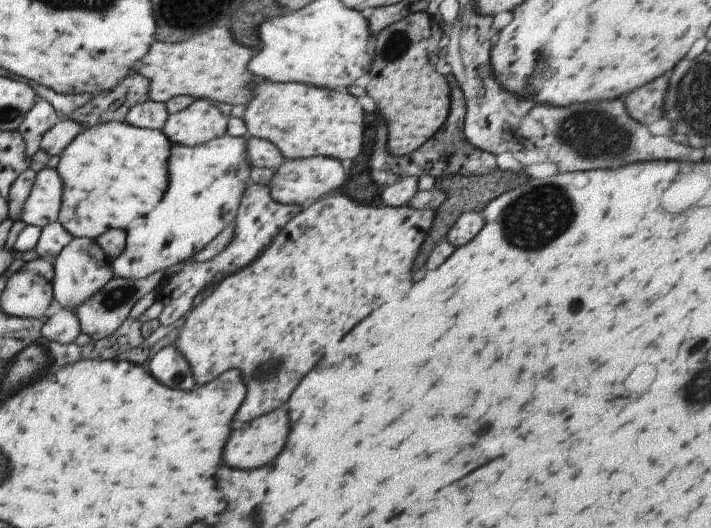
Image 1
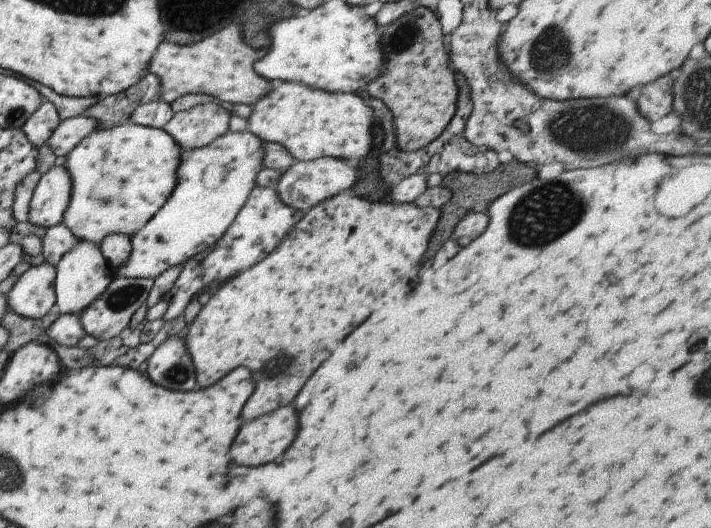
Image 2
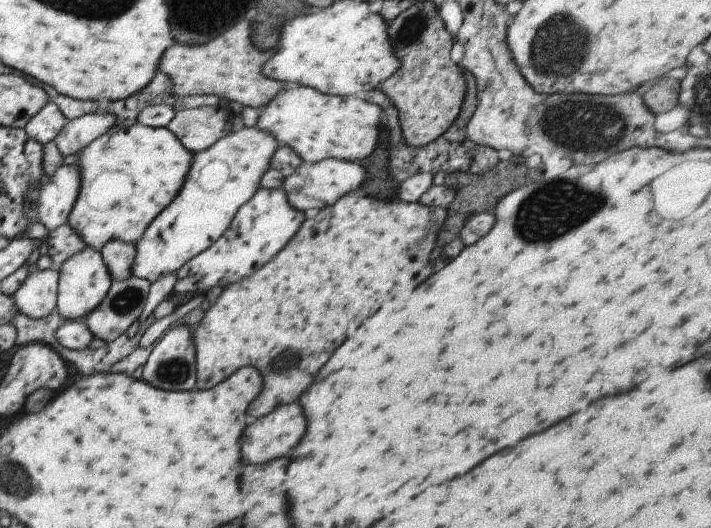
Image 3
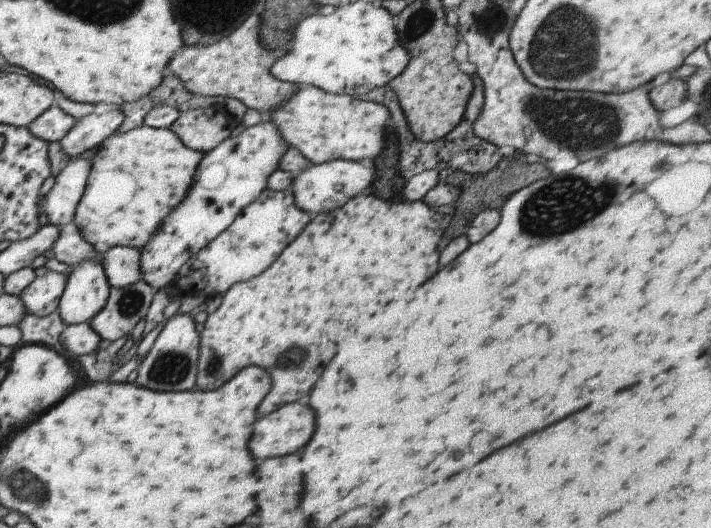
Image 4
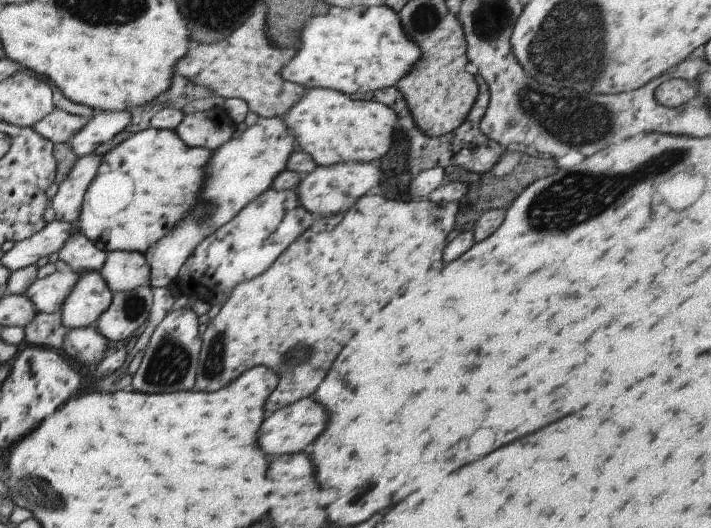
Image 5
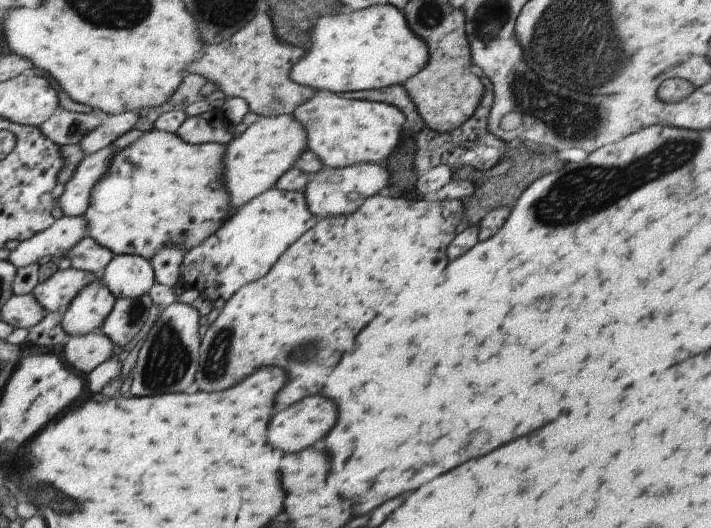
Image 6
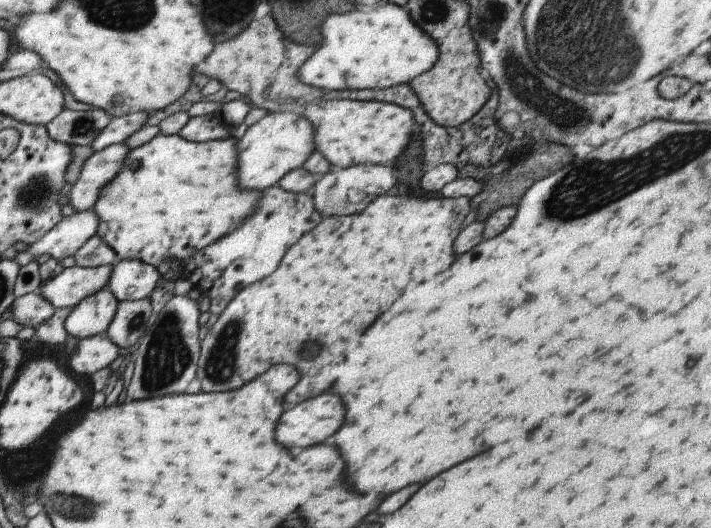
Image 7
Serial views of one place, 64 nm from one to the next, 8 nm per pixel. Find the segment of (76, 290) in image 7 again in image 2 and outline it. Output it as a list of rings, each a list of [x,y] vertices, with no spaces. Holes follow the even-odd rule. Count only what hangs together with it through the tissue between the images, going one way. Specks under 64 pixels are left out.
[[[47,262],[31,266],[5,294],[7,310],[29,320],[51,314],[55,310],[55,276],[57,270]]]

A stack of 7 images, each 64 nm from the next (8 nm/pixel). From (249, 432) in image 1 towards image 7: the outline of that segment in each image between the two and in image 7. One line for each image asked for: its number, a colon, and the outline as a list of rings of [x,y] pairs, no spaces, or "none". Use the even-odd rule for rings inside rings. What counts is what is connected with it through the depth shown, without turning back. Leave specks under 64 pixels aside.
2: [[[281,406],[281,408],[273,410],[271,414],[259,416],[251,422],[245,422],[245,424],[241,422],[239,432],[231,446],[231,456],[235,462],[247,464],[247,466],[259,466],[259,464],[265,464],[271,460],[279,460],[283,456],[285,448],[293,442],[295,434],[297,434],[297,414],[295,414],[293,406]]]
3: [[[293,402],[287,406],[277,406],[267,416],[251,422],[243,432],[243,444],[241,444],[243,460],[257,464],[257,462],[267,462],[273,458],[287,456],[297,446],[297,442],[301,440],[301,436],[305,432],[305,416],[301,414],[299,406],[301,406],[299,402]]]
4: [[[305,402],[287,404],[255,422],[251,452],[257,458],[285,456],[303,448],[315,428],[313,410]]]
5: [[[303,398],[291,406],[285,406],[273,412],[271,416],[267,416],[267,420],[263,420],[259,428],[259,448],[269,456],[301,452],[307,444],[311,444],[321,434],[321,430],[325,428],[325,422],[327,422],[327,414],[317,404],[317,400]]]
6: [[[319,394],[307,396],[301,402],[273,414],[273,418],[267,426],[267,440],[275,448],[281,448],[281,452],[299,452],[303,448],[313,446],[317,440],[321,440],[335,424],[335,418],[337,418],[337,408],[331,400],[327,400]]]
7: [[[327,390],[325,394],[319,394],[315,398],[297,404],[295,408],[285,408],[275,430],[275,440],[287,448],[305,448],[305,446],[319,444],[341,426],[343,414],[345,414],[345,406],[341,404],[339,396]]]

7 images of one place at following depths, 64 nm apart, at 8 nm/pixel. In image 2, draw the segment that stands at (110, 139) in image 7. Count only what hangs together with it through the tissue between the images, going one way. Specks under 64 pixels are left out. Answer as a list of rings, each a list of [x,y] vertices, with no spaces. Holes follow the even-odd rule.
[[[89,116],[69,118],[59,122],[59,126],[45,140],[45,146],[53,150],[55,158],[59,158],[59,156],[65,156],[71,148],[75,148],[75,144],[81,142],[85,136],[89,136],[93,130],[99,130],[99,124],[95,118],[89,118]]]

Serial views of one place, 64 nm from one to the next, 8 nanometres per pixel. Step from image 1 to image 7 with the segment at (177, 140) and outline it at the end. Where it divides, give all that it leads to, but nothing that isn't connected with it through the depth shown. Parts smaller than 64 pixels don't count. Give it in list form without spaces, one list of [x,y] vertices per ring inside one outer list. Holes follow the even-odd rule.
[[[209,114],[201,118],[189,118],[189,122],[179,130],[179,136],[189,142],[211,142],[211,140],[223,140],[229,138],[231,128],[223,122],[221,114]]]

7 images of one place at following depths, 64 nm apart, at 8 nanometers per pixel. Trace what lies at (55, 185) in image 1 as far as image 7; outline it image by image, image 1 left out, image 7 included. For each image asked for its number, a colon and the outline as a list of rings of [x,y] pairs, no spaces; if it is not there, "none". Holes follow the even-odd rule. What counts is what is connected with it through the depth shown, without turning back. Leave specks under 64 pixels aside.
2: [[[57,166],[41,174],[29,202],[27,222],[39,228],[51,228],[61,224],[63,212],[69,202],[71,180],[65,168]]]
3: [[[67,164],[59,166],[53,176],[45,178],[45,182],[37,186],[31,212],[35,212],[35,218],[41,226],[45,226],[51,232],[67,224],[67,214],[75,204],[79,184],[79,168],[75,164]]]
4: [[[73,158],[57,176],[55,180],[51,180],[47,184],[47,188],[41,194],[41,212],[47,216],[47,226],[53,224],[57,228],[63,228],[67,224],[71,224],[73,214],[75,214],[75,206],[85,190],[85,182],[87,182],[87,174],[89,174],[91,162],[83,160],[83,158]]]
5: [[[89,154],[79,158],[65,176],[65,180],[49,192],[49,208],[55,210],[57,222],[73,224],[79,220],[85,192],[95,178],[101,160],[101,154]]]
6: [[[113,146],[103,148],[95,154],[83,156],[75,174],[65,184],[65,190],[63,190],[61,198],[55,200],[55,206],[59,206],[63,210],[65,218],[83,216],[87,212],[89,202],[91,202],[91,190],[109,172],[111,160],[115,156],[117,156],[117,150]]]
7: [[[111,144],[85,160],[77,182],[67,194],[67,204],[71,204],[77,212],[91,210],[107,184],[111,184],[119,172],[123,170],[123,162],[131,148],[125,144]]]

